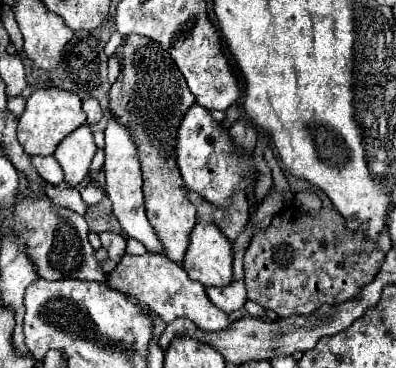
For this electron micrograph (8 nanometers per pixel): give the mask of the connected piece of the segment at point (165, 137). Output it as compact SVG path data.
M130 34L124 38L120 54L122 70L110 88L110 114L118 118L120 126L130 130L138 148L148 220L164 244L166 256L172 262L182 264L188 234L196 224L196 208L186 194L182 176L178 174L178 164L174 162L174 142L178 140L178 122L182 122L182 114L186 114L196 100L188 90L182 72L170 54L160 48L160 44L138 34Z

